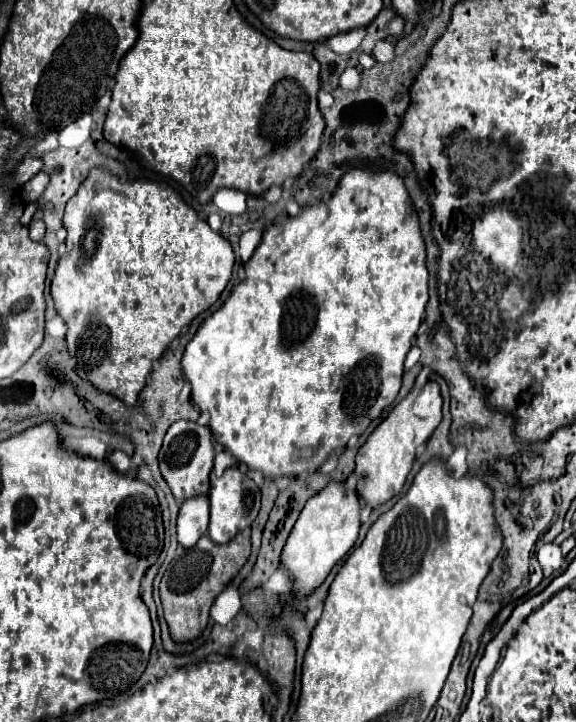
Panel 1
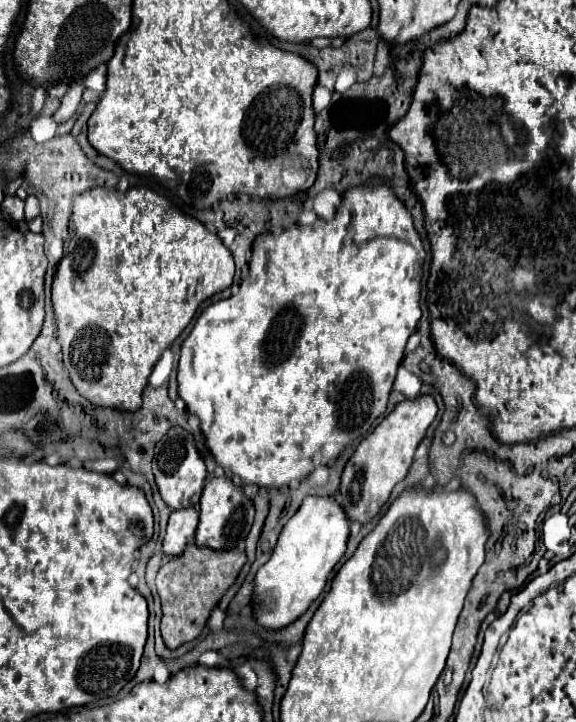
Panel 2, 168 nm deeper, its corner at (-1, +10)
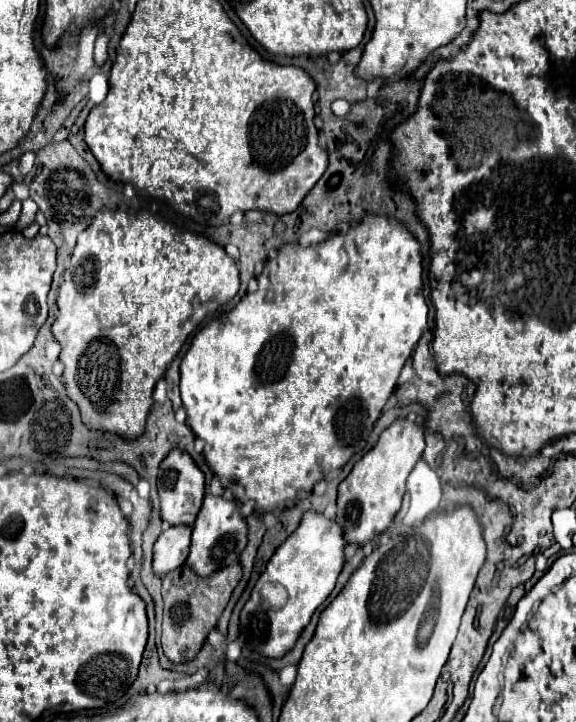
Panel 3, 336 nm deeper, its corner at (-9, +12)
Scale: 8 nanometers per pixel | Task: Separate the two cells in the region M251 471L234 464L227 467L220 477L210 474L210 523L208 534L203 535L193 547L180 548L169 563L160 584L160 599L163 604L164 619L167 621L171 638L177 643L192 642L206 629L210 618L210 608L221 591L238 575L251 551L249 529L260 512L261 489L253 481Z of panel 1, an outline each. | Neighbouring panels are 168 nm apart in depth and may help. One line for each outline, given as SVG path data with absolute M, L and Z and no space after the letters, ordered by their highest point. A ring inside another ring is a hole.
M234 464L227 467L220 477L213 472L210 474L210 523L208 534L214 544L228 544L240 532L251 529L257 514L260 512L261 489L253 481L251 471L243 469L241 465Z
M244 530L228 544L214 544L206 534L193 547L177 551L160 584L164 619L174 641L192 642L206 629L213 601L238 575L249 557L251 547L249 530Z

